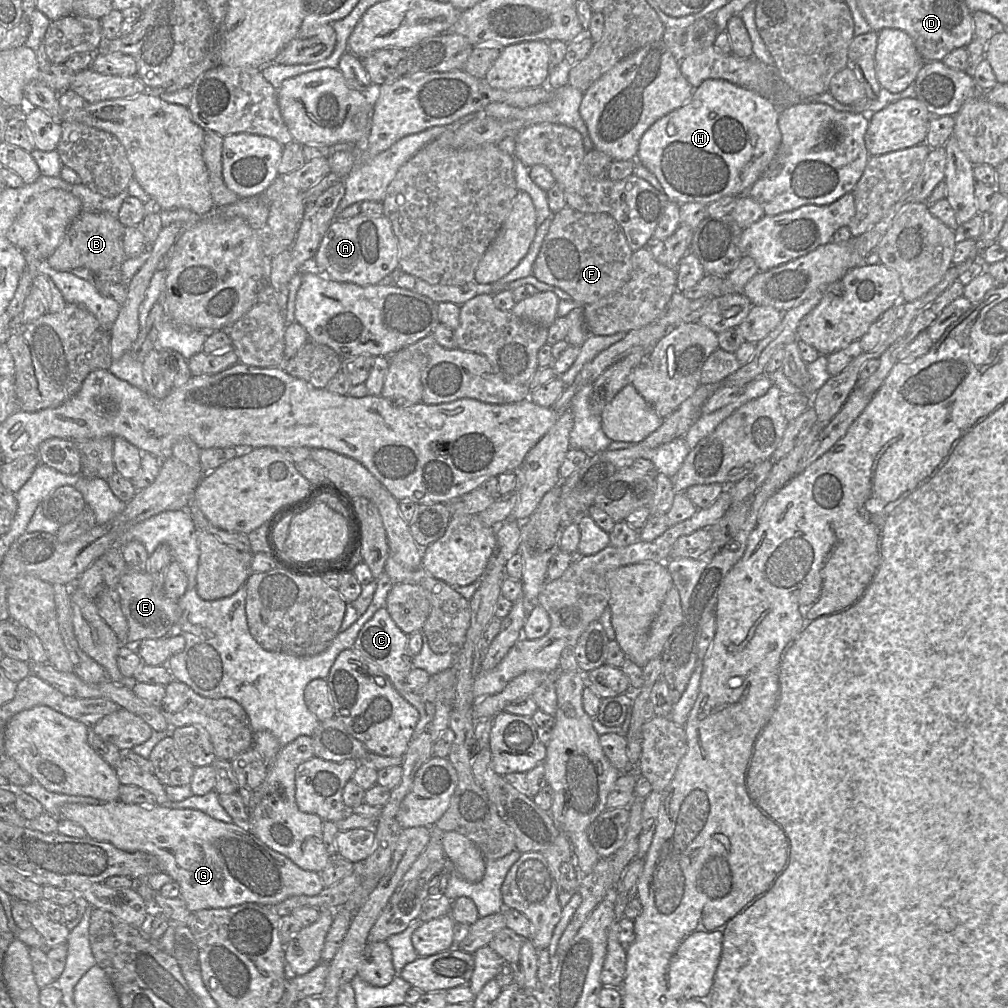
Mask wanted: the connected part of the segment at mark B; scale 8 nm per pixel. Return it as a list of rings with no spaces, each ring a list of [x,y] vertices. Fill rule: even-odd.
[[[82,211],[73,220],[63,240],[47,259],[47,263],[53,269],[65,272],[87,268],[97,274],[106,269],[119,269],[126,260],[123,247],[125,227],[118,217],[108,212]]]

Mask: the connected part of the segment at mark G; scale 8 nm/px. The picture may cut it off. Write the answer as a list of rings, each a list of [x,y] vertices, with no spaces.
[[[111,801],[100,805],[66,803],[59,816],[82,826],[87,836],[97,841],[155,856],[159,870],[178,884],[179,896],[190,912],[243,903],[271,906],[292,896],[315,896],[324,889],[320,873],[301,869],[267,847],[249,829],[216,820],[200,810]]]

